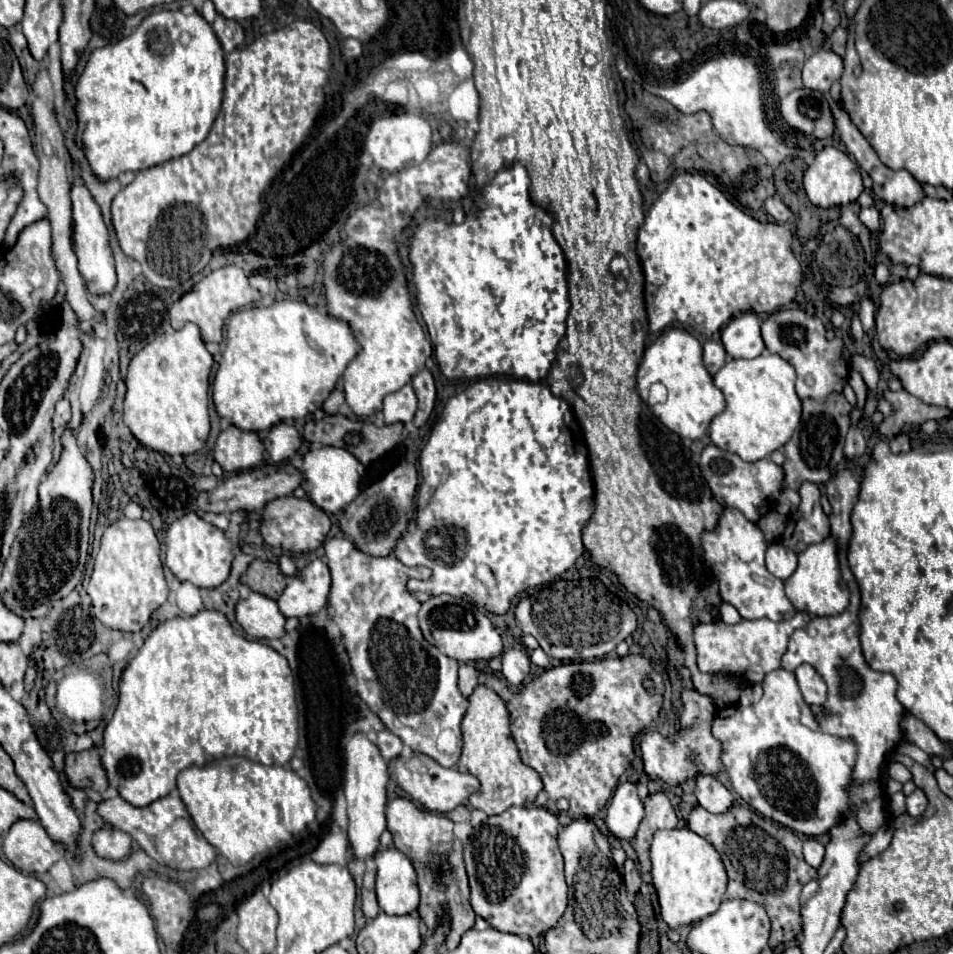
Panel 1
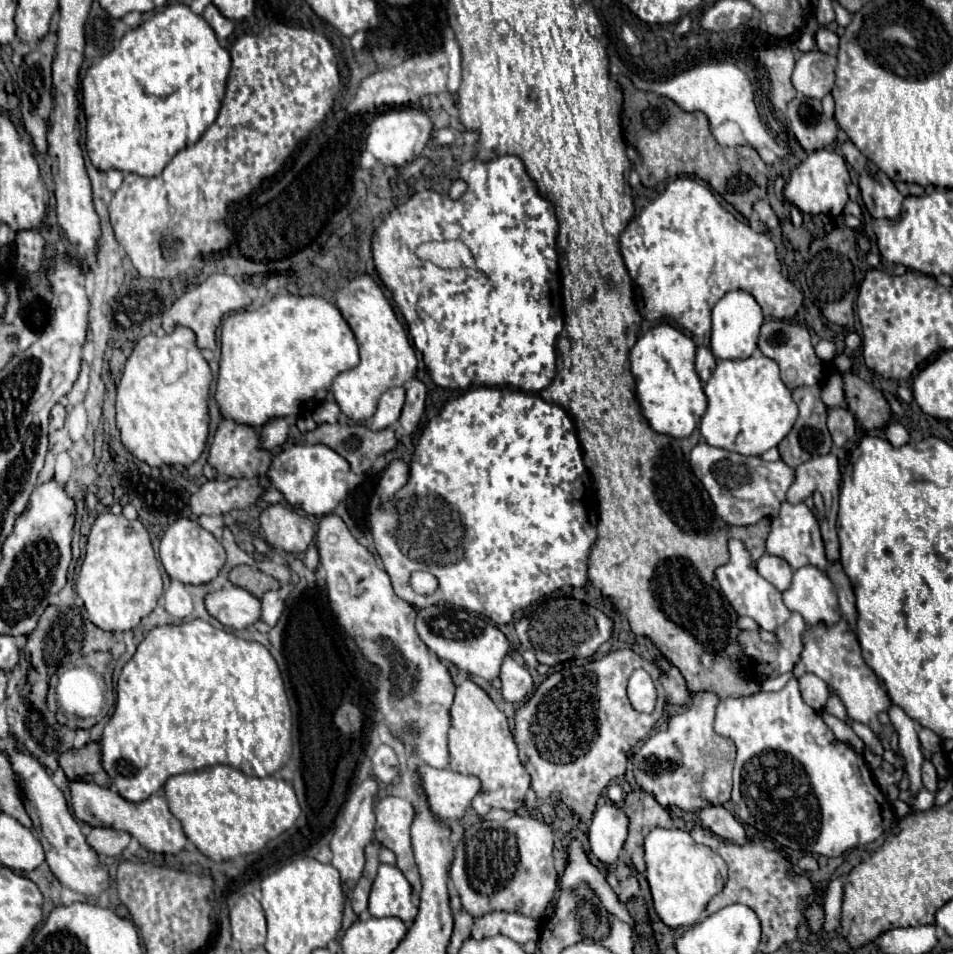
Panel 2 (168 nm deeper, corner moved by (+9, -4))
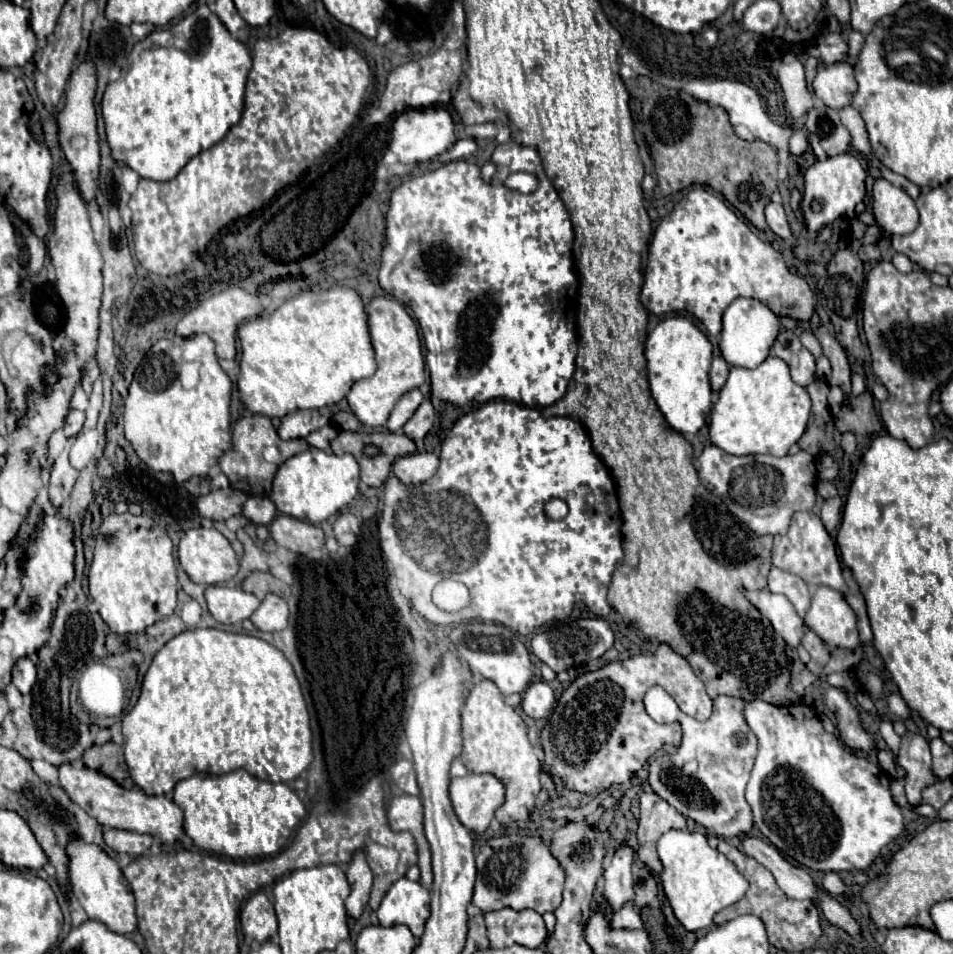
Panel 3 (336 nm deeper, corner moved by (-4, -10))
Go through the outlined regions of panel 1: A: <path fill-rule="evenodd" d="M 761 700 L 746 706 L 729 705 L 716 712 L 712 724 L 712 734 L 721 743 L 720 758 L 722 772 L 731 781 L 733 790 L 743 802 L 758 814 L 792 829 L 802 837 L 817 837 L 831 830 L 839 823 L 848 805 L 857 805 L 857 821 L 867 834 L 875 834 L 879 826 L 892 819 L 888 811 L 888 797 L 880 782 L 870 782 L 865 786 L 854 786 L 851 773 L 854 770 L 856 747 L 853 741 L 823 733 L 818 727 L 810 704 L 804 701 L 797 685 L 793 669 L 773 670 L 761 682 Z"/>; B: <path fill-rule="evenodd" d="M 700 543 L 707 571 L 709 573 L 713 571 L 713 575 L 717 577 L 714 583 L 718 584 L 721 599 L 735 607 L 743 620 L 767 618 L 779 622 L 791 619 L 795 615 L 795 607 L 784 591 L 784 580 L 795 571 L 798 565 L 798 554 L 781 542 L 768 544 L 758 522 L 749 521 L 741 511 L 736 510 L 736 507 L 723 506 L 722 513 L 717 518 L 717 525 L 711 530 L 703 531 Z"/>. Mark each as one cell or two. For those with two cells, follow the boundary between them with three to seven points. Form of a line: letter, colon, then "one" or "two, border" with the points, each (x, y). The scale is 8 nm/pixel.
A: one
B: two, border (768, 544), (765, 549), (765, 566), (772, 574), (783, 580)

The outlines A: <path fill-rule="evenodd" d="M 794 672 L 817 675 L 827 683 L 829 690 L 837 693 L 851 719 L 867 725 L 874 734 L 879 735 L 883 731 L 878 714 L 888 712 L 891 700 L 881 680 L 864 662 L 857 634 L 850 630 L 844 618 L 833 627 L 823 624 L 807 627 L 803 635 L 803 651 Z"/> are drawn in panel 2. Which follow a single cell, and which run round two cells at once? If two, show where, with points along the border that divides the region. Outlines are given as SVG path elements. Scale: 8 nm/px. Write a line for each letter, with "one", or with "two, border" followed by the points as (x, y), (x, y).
A: one

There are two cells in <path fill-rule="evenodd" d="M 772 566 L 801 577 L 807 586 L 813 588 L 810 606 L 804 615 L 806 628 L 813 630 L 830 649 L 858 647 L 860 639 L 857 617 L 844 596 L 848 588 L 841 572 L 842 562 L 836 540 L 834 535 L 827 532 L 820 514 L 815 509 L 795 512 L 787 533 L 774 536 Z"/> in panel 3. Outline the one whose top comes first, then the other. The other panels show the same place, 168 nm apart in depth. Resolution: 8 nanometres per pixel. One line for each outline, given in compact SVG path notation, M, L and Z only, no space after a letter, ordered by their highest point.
M815 509L795 512L787 533L774 536L772 566L801 577L811 588L825 585L847 594L848 588L841 572L842 562L835 537L827 532L820 514Z
M825 585L811 589L810 606L804 615L805 626L818 635L828 648L855 649L860 644L855 612L844 594Z

